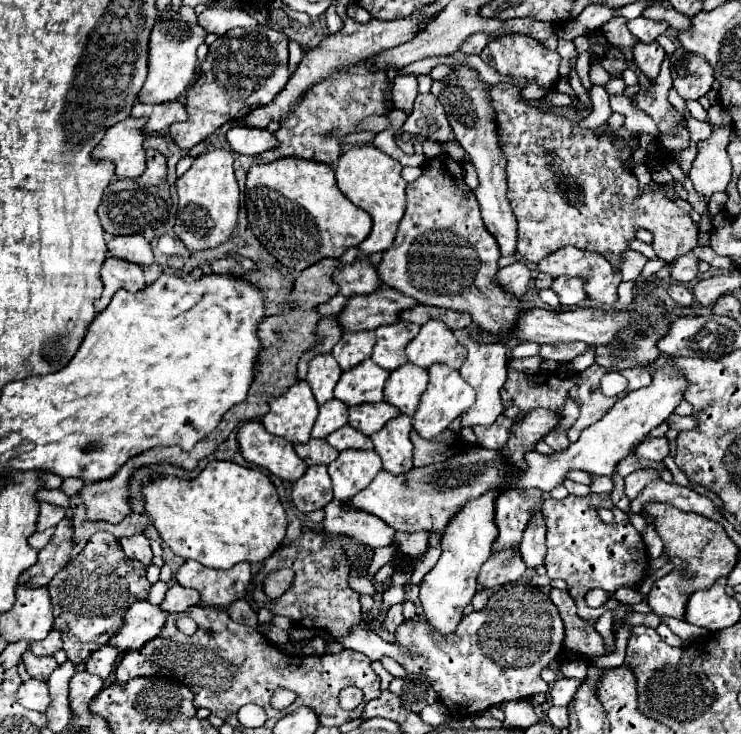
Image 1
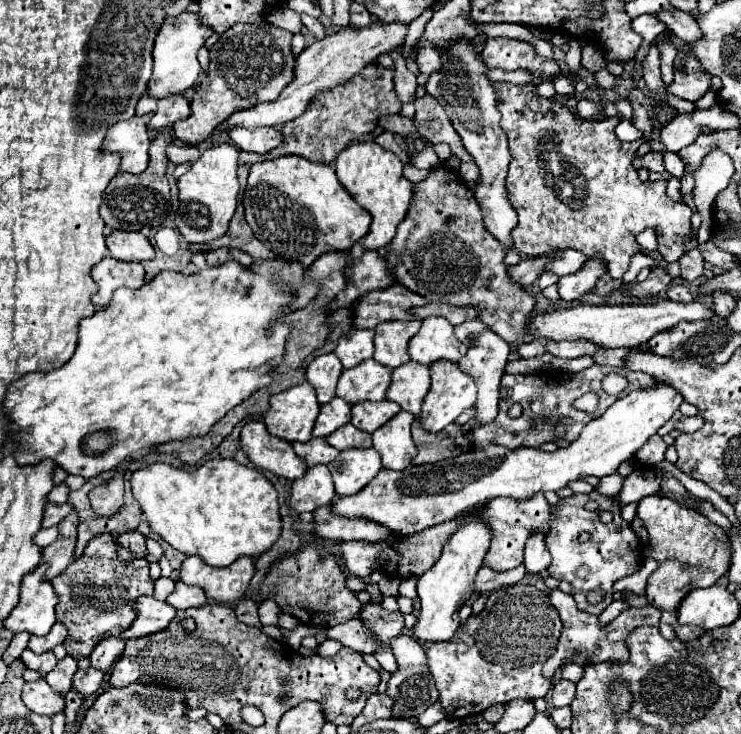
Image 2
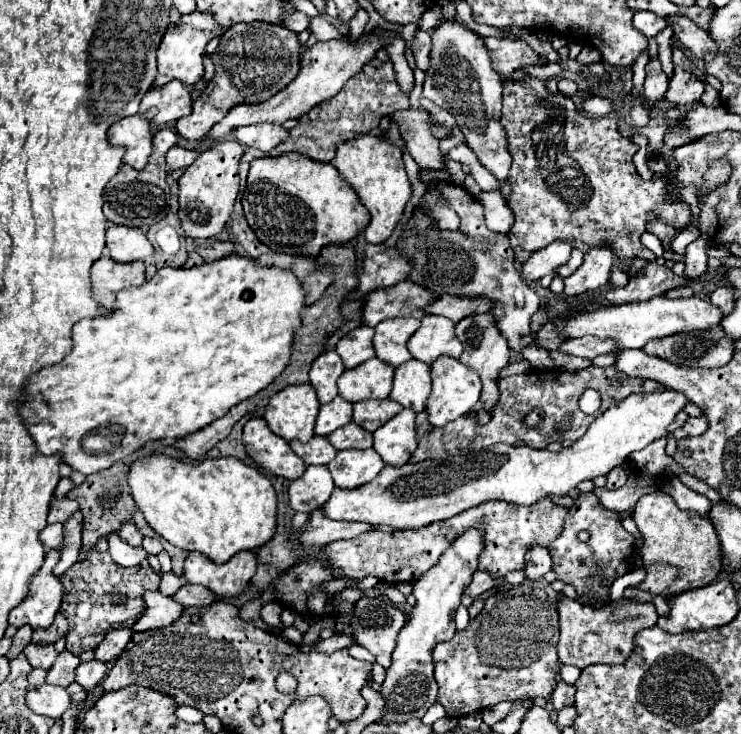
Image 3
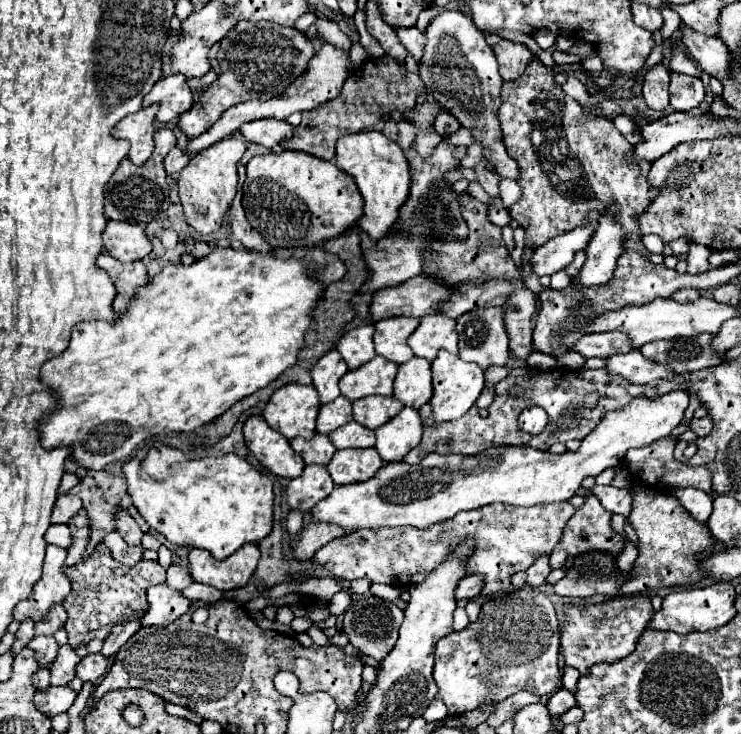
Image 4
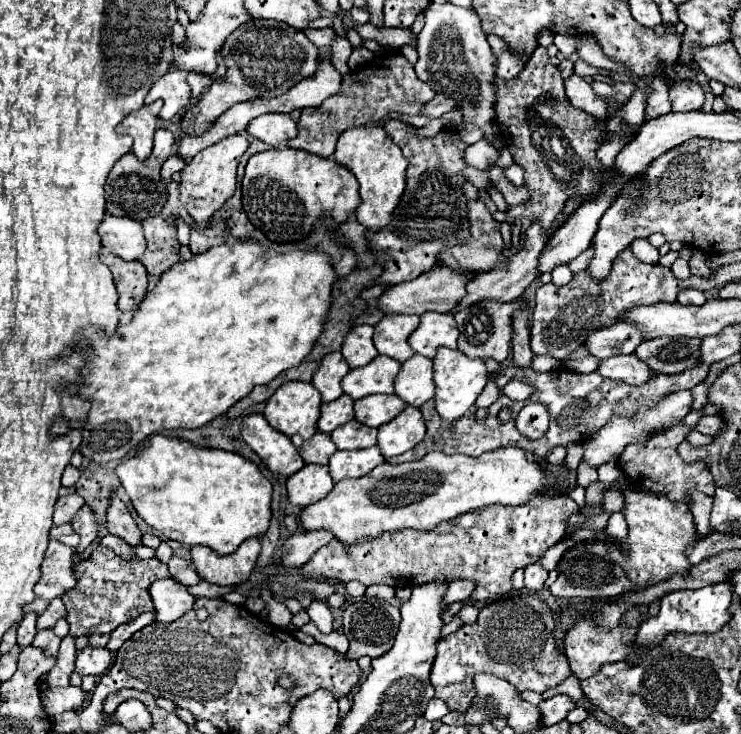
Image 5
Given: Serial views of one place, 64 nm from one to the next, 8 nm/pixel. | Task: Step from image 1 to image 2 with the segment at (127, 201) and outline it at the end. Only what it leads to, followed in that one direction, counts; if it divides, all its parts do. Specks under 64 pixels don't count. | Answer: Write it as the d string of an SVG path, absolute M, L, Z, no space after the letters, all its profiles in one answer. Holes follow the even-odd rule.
M162 130L150 144L150 164L142 174L130 174L130 172L118 172L108 188L104 190L104 200L100 206L100 214L108 228L112 230L144 230L160 226L170 208L170 186L166 180L166 148L172 144L174 136L170 130Z

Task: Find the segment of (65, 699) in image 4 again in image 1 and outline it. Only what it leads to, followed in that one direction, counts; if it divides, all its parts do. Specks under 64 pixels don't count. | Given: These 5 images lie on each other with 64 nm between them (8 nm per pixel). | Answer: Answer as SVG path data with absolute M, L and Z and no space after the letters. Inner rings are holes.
M34 678L28 682L22 682L22 686L18 690L18 702L28 710L46 712L50 706L48 684L42 680L34 680Z

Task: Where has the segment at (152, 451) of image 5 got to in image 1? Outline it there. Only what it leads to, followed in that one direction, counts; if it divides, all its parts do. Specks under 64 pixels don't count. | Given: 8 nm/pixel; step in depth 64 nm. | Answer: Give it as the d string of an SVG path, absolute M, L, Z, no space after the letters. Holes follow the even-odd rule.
M208 462L208 466L192 480L168 474L152 476L142 484L142 496L146 514L158 530L160 538L164 538L164 542L168 544L168 548L178 556L186 560L194 558L208 568L226 570L238 562L262 562L272 556L272 552L282 544L286 534L288 520L274 484L260 470L244 468L234 462Z

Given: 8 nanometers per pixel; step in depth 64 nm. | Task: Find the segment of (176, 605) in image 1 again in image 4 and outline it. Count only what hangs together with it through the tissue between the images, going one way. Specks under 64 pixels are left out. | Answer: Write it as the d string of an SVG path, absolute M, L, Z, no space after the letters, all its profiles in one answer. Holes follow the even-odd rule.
M192 584L190 588L182 590L182 594L188 598L188 600L204 600L204 602L216 602L218 598L222 598L222 592L212 588L212 586L206 586L206 584Z

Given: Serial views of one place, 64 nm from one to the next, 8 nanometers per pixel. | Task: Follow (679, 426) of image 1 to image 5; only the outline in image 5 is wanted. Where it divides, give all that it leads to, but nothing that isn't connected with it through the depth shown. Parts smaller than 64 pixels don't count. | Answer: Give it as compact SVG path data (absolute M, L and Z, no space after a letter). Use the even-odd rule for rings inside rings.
M702 416L700 422L696 424L696 430L702 434L710 434L710 436L718 436L724 428L724 418L722 416Z

